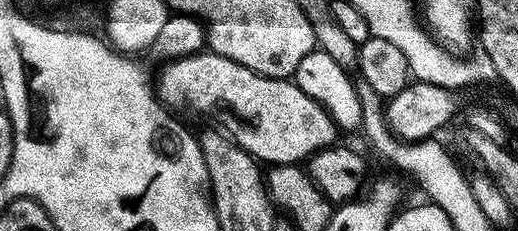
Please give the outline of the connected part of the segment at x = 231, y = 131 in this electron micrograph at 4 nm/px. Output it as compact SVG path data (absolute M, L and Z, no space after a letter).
M215 54L188 56L184 60L171 61L165 68L168 69L161 74L160 80L158 76L158 95L160 103L169 112L197 112L200 116L217 116L224 120L223 127L227 135L236 141L237 146L265 165L300 166L337 143L338 127L331 114L314 98L304 94L292 80L271 80L259 76L254 70L246 70L246 66L238 66L238 62L230 62Z

